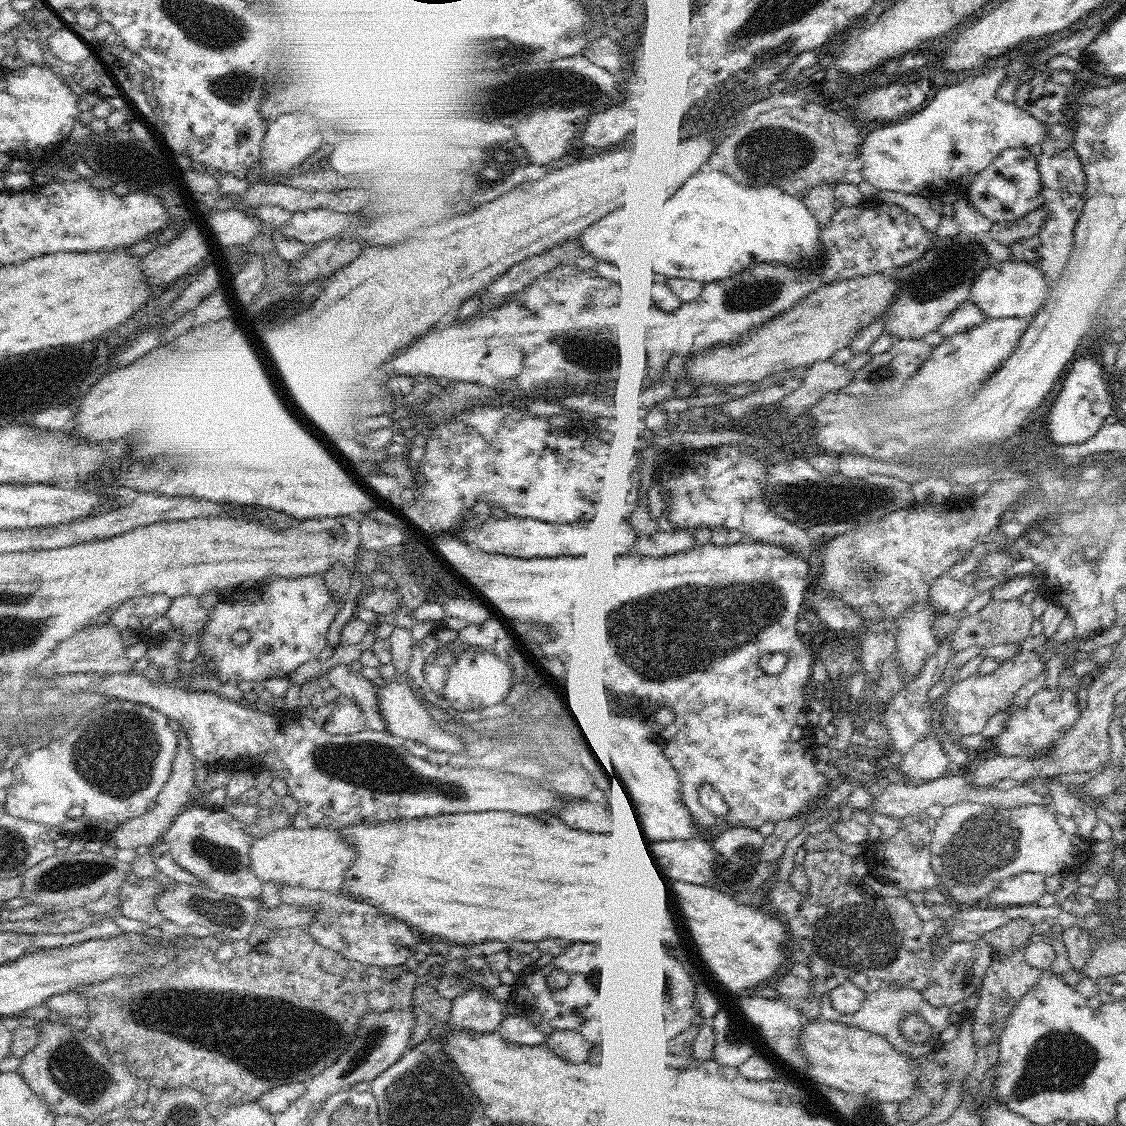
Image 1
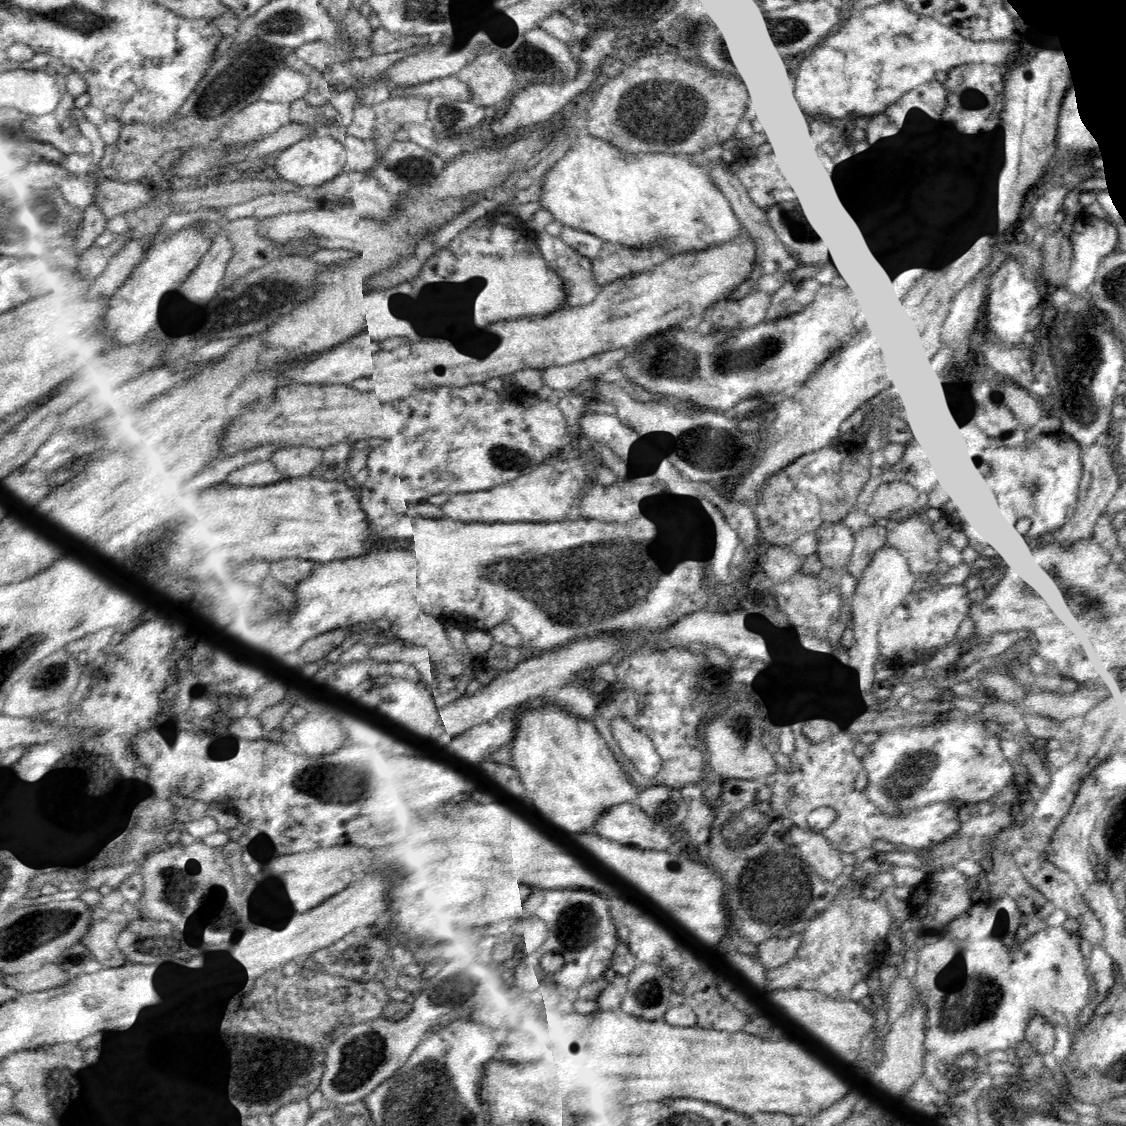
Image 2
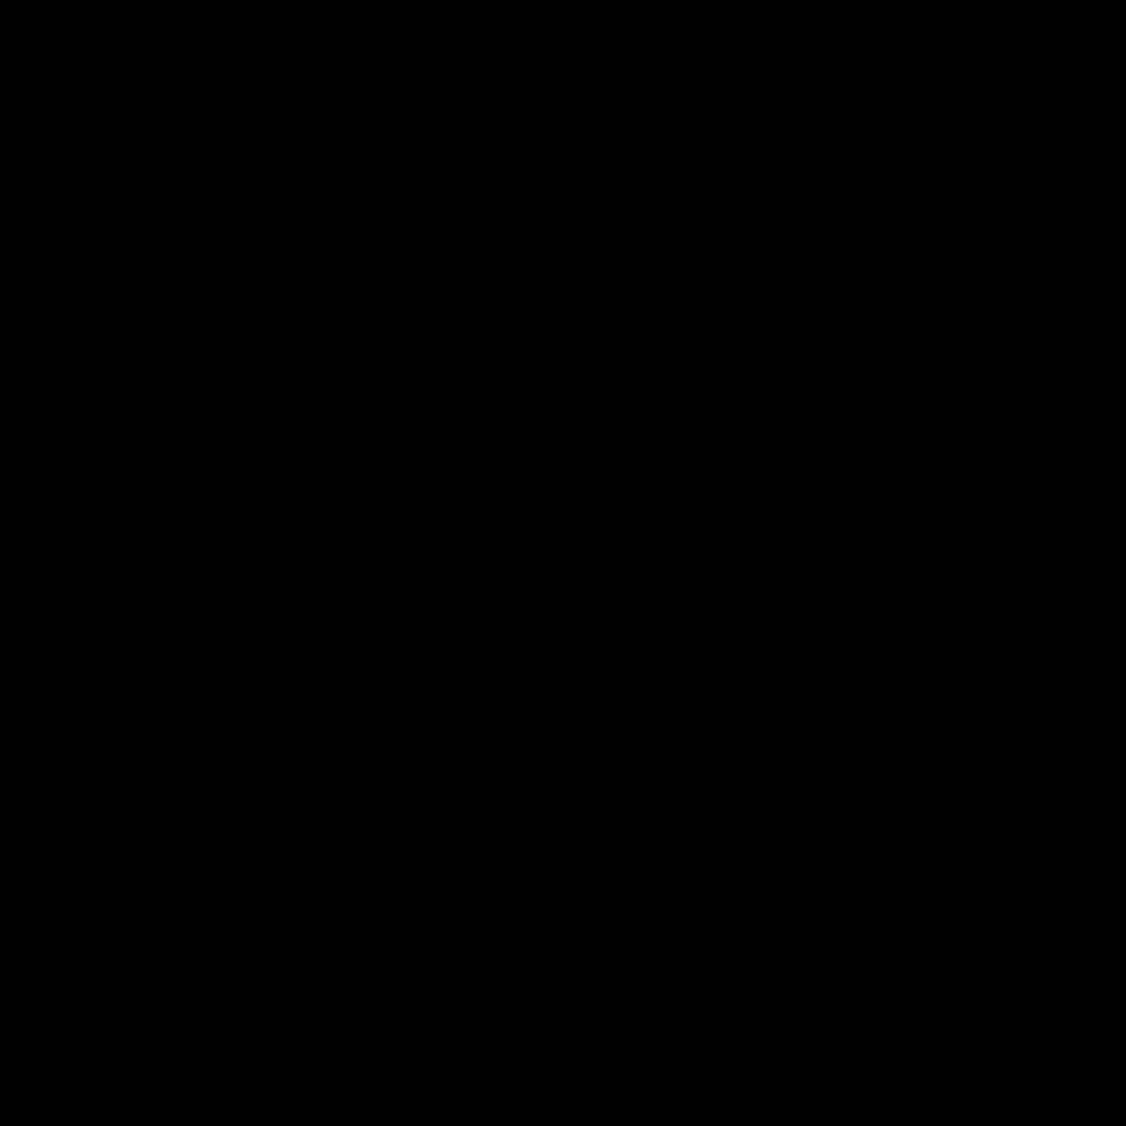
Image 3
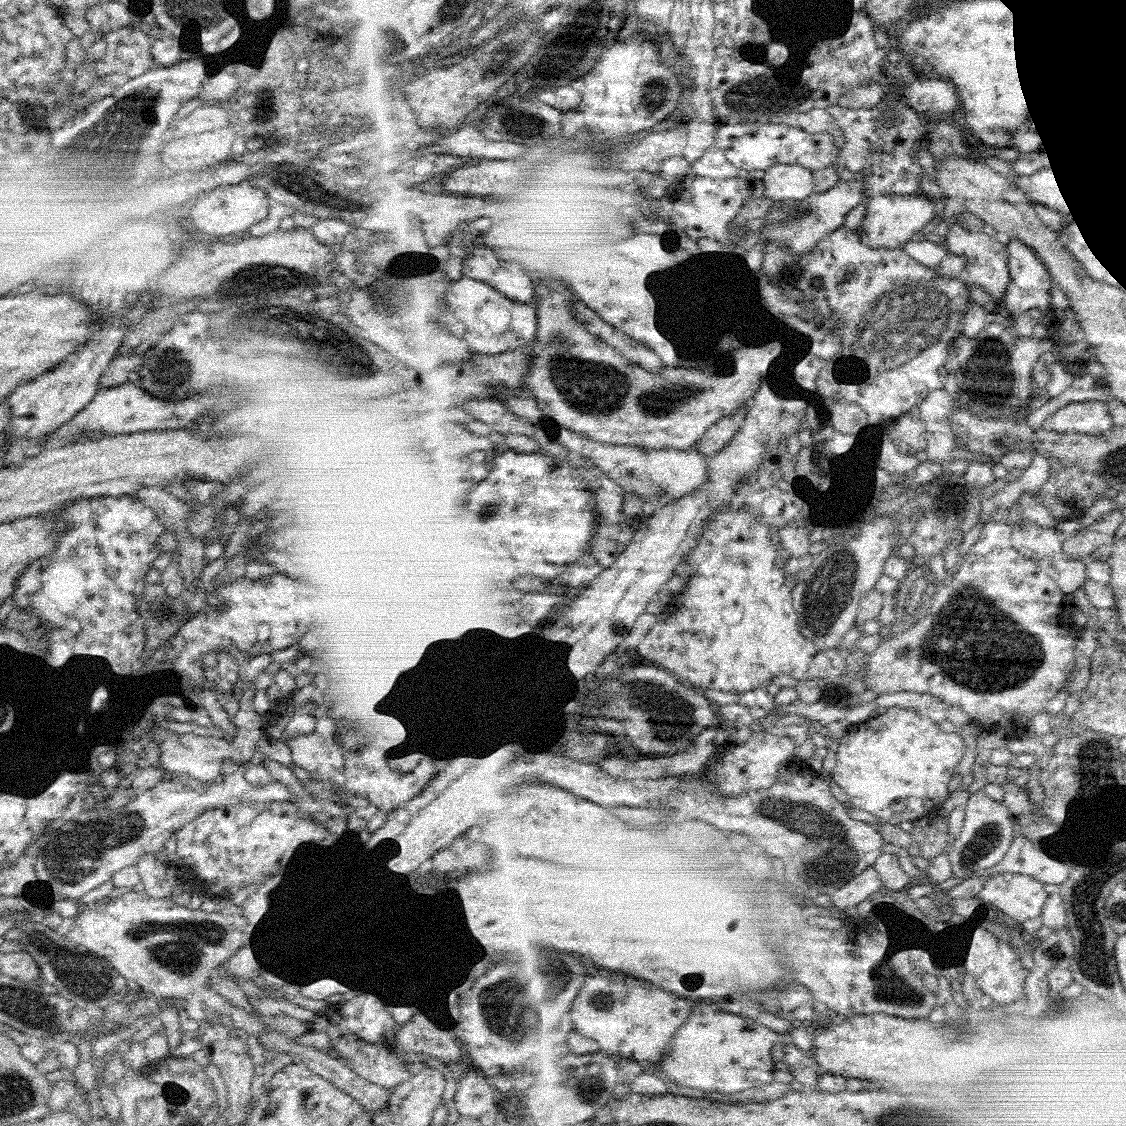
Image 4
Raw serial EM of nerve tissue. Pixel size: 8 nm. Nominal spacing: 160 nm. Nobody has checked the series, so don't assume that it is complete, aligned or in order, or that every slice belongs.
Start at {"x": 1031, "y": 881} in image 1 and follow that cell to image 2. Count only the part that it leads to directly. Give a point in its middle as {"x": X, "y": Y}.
{"x": 826, "y": 774}

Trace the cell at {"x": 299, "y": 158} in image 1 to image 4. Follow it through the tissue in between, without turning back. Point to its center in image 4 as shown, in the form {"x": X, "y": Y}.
{"x": 198, "y": 152}

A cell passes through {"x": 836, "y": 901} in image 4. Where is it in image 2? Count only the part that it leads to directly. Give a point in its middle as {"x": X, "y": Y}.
{"x": 843, "y": 946}

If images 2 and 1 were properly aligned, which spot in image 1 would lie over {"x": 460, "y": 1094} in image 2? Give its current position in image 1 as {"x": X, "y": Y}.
{"x": 465, "y": 1078}

